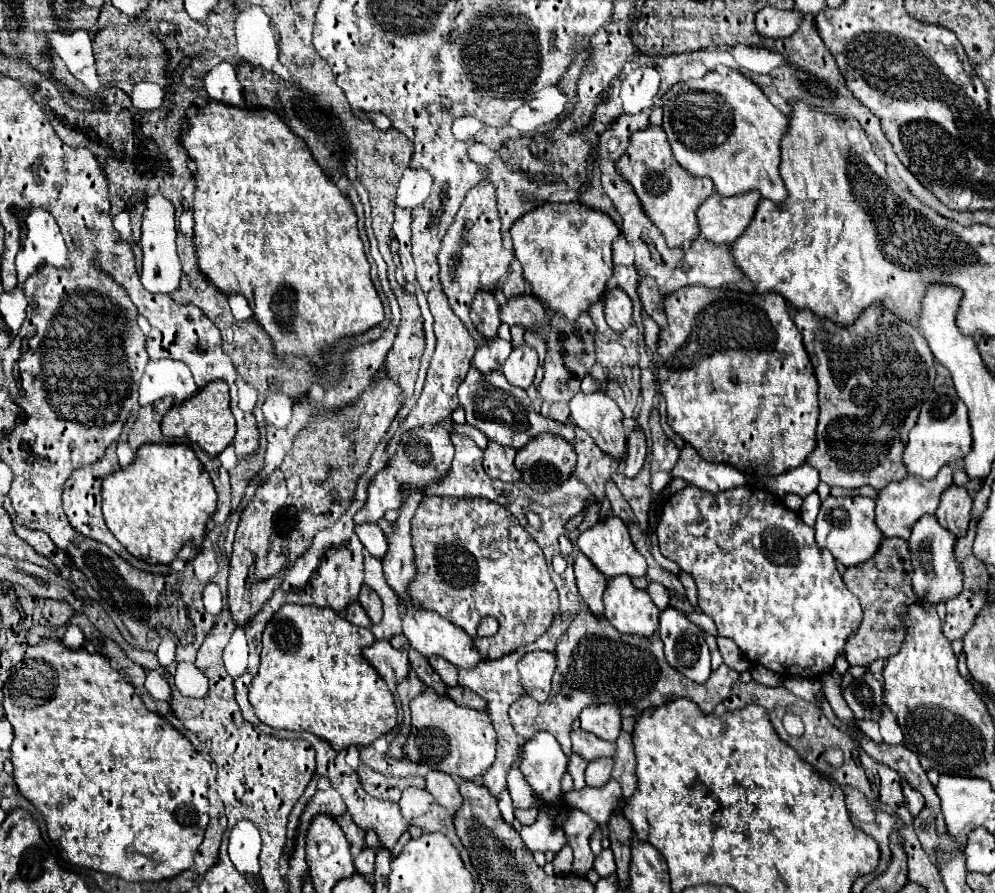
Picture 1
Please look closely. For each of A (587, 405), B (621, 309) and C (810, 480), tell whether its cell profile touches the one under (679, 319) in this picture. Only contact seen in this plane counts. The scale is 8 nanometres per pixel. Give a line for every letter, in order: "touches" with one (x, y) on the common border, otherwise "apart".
A: apart
B: apart
C: touches (784, 471)

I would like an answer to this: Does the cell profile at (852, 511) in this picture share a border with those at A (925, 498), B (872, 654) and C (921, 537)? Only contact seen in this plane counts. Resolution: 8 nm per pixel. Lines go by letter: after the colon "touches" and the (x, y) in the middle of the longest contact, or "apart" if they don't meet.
A: touches (875, 520)
B: touches (869, 558)
C: apart

